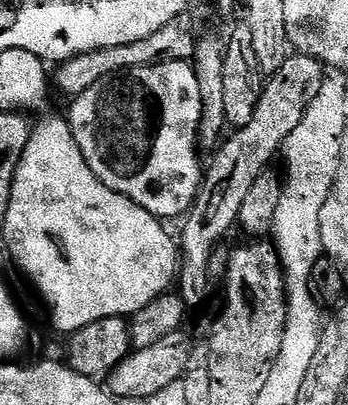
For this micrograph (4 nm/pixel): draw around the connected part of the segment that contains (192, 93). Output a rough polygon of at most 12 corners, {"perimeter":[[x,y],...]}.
{"perimeter":[[190,62],[74,96],[93,173],[160,221],[205,174]]}

